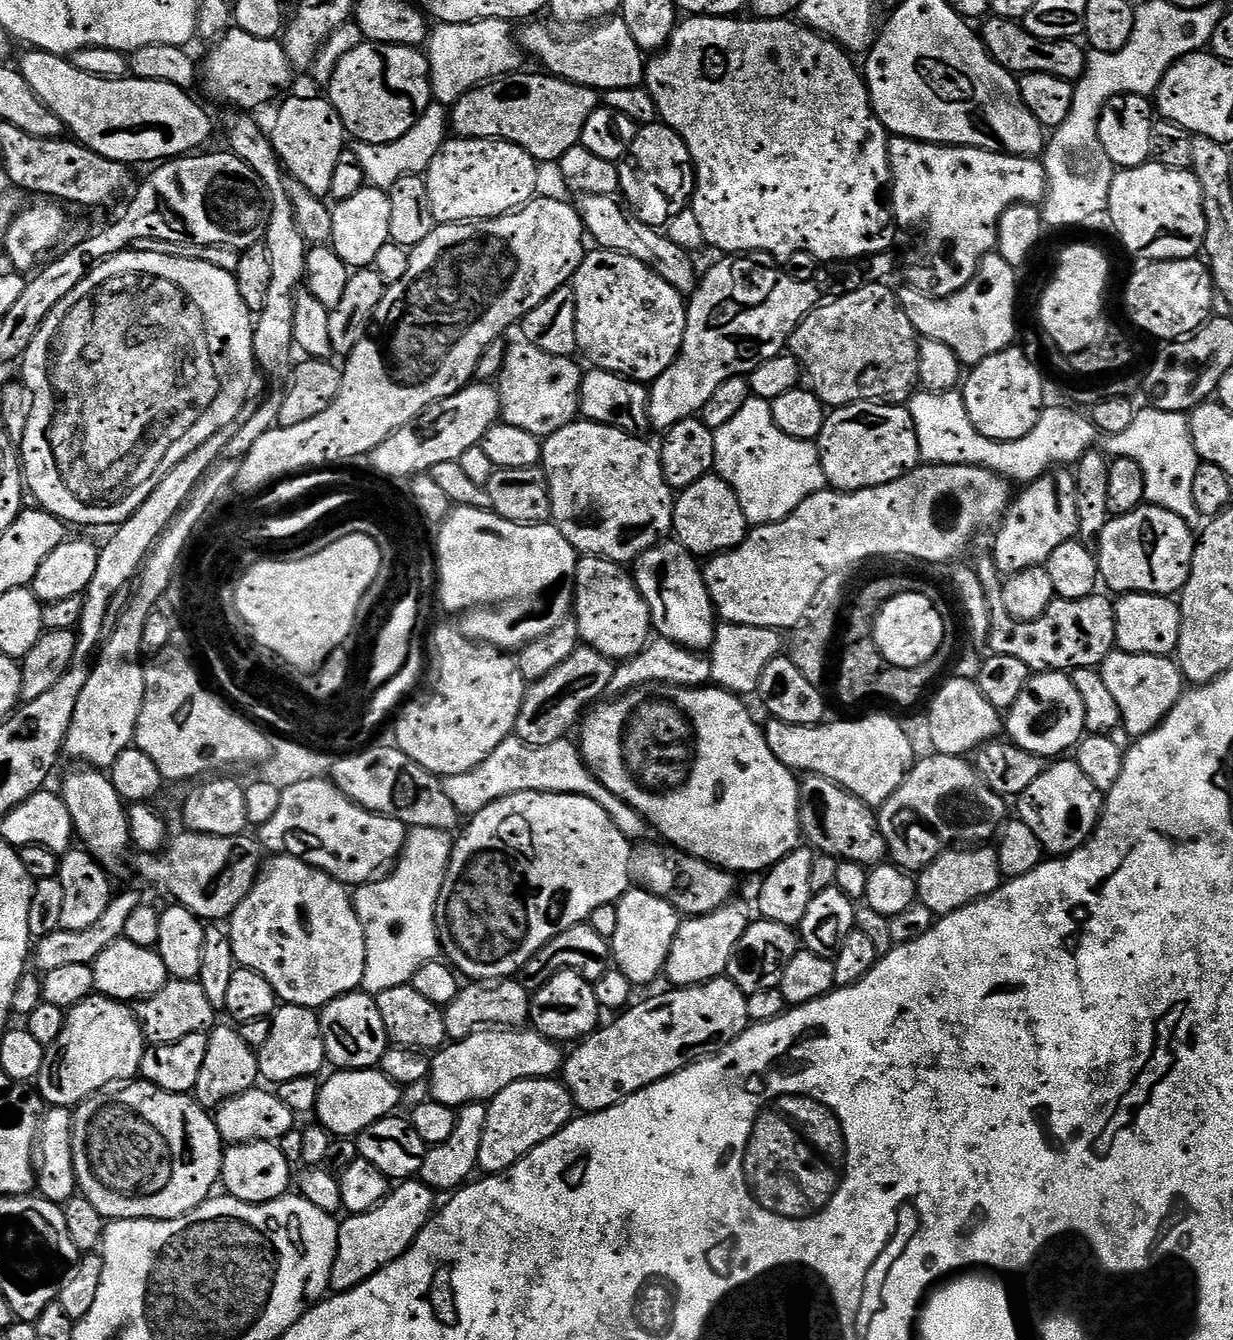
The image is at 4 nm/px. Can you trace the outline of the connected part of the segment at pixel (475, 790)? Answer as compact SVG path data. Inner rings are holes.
M515 738L503 740L498 750L494 750L494 754L490 754L490 758L486 758L477 768L451 777L450 784L454 789L457 805L483 806L515 792L565 792L598 802L598 806L602 806L602 810L610 814L614 826L618 826L618 830L622 830L622 834L628 839L632 840L650 832L648 821L642 818L642 814L638 814L638 810L622 802L622 798L610 794L610 790L606 790L606 786L602 786L602 782L598 782L588 771L580 756L579 747L570 741L571 739L565 738L550 742L550 746L531 748L529 744Z

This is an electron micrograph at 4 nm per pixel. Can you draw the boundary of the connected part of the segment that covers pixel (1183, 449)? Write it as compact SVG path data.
M1141 407L1128 429L1122 430L1122 434L1103 437L1102 443L1109 457L1125 456L1142 466L1142 474L1146 474L1147 503L1170 510L1189 522L1201 519L1198 506L1194 506L1194 474L1198 474L1202 461L1194 450L1185 413Z

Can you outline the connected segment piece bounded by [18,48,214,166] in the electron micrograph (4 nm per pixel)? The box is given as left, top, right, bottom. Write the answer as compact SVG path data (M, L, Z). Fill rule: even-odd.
M41 48L24 50L18 61L18 67L22 78L30 82L30 90L34 90L36 97L46 102L46 106L50 106L54 114L58 114L65 129L79 143L102 154L102 158L110 158L114 162L129 166L135 164L152 166L157 162L195 153L203 149L205 147L203 144L212 136L214 120L208 117L207 110L198 101L191 100L188 97L191 95L185 89L170 82L146 82L135 78L107 80L101 76L86 74L75 68L71 59L43 52Z

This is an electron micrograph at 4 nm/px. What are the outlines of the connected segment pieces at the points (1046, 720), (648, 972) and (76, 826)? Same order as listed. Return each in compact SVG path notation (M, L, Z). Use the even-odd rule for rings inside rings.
M1038 672L1029 675L1022 694L1018 694L1018 702L1014 702L1014 706L1007 709L1007 739L1011 743L1017 744L1022 750L1030 750L1030 754L1038 754L1045 758L1060 758L1067 753L1064 752L1067 748L1068 751L1075 749L1084 735L1082 698L1078 695L1078 690L1074 686L1071 675L1066 672Z
M643 886L629 887L615 906L618 910L618 930L614 930L614 938L610 942L615 967L626 974L633 986L652 984L661 979L670 946L674 946L674 934L678 934L681 913L670 901L658 898Z
M91 766L77 767L77 772L72 772L64 780L62 795L66 802L66 810L70 810L72 827L79 843L98 861L104 869L114 870L124 860L128 848L130 852L130 830L128 829L128 808L126 801L114 790L111 775L97 770Z

